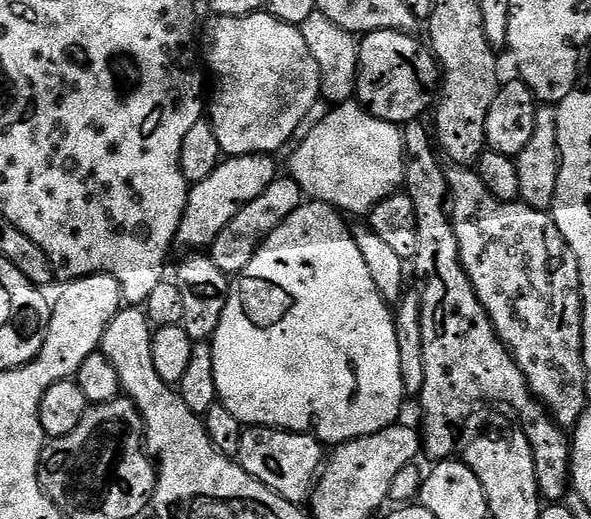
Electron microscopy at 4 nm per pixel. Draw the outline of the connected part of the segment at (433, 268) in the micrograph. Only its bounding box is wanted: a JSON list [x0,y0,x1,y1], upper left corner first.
[403,120,571,502]

